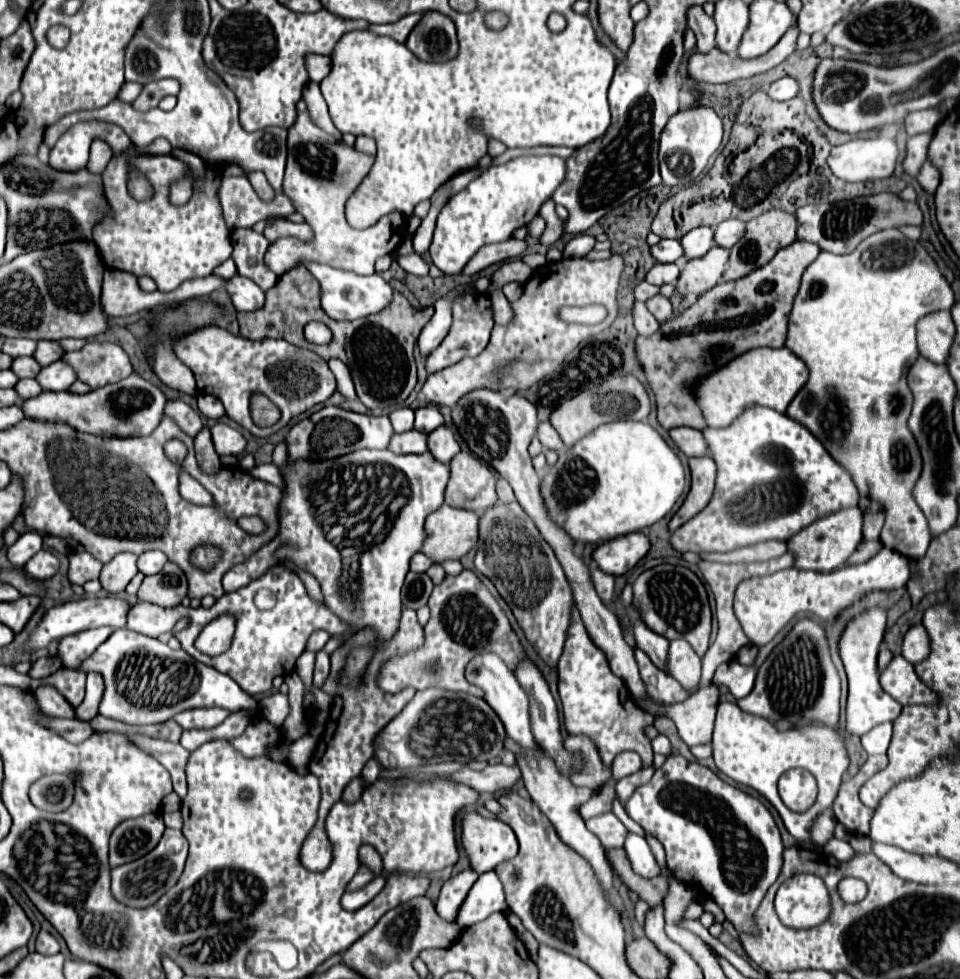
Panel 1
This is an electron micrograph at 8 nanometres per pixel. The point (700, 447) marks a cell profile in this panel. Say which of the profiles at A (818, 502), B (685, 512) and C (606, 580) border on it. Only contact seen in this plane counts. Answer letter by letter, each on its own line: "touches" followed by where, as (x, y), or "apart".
A: touches (705, 442)
B: touches (697, 456)
C: apart

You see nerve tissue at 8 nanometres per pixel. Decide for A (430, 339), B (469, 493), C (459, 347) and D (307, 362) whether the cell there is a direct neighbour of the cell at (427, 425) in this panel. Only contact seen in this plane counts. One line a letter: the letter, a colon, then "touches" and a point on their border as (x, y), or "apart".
A: apart
B: apart
C: apart
D: apart

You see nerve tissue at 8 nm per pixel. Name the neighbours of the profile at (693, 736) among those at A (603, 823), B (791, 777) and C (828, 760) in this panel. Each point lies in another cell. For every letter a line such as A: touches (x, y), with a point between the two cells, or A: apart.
A: apart
B: apart
C: touches (714, 720)

